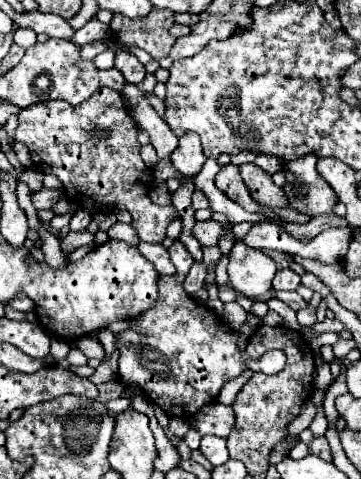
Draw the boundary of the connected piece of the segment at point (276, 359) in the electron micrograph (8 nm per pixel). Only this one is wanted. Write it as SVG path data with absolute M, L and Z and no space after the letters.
M181 241L171 245L171 259L177 273L159 277L159 299L155 307L131 319L133 327L117 335L121 353L119 383L123 387L137 385L169 417L189 419L203 405L213 403L229 379L239 377L245 369L273 375L285 367L285 355L271 350L260 359L251 359L245 351L239 351L239 333L231 331L203 303L185 293L183 279L193 265L193 257Z

